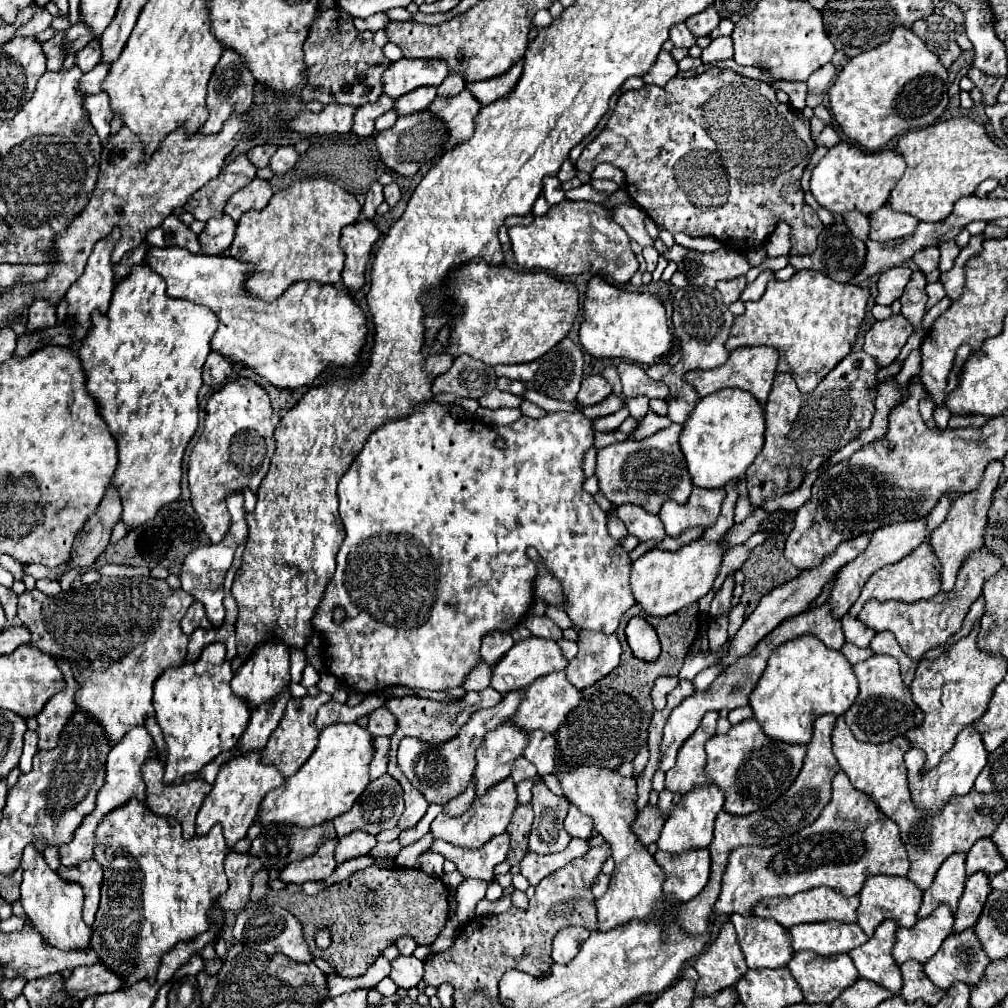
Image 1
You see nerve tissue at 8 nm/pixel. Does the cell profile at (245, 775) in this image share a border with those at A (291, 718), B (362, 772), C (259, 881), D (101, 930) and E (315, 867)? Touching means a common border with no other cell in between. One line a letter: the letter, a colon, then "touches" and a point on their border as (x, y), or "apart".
A: touches (272, 764)
B: touches (266, 794)
C: apart
D: touches (222, 832)
E: apart

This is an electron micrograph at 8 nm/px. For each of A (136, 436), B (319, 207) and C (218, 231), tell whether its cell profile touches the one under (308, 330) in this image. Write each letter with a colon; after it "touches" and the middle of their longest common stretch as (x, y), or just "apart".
A: touches (186, 300)
B: touches (286, 287)
C: touches (214, 253)

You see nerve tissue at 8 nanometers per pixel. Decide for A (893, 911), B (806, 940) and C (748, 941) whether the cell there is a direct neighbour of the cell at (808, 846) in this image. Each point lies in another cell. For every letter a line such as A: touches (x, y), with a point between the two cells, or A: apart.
A: touches (880, 874)
B: apart
C: touches (740, 914)

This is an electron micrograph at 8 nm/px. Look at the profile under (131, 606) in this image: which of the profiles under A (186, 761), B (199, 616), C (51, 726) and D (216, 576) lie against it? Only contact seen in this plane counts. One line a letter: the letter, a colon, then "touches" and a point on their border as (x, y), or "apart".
A: touches (154, 683)
B: touches (182, 618)
C: touches (75, 676)
D: touches (188, 593)

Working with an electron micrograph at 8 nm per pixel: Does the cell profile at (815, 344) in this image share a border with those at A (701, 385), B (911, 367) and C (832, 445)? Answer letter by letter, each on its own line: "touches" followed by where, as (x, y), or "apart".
A: touches (762, 345)
B: apart
C: touches (818, 383)

